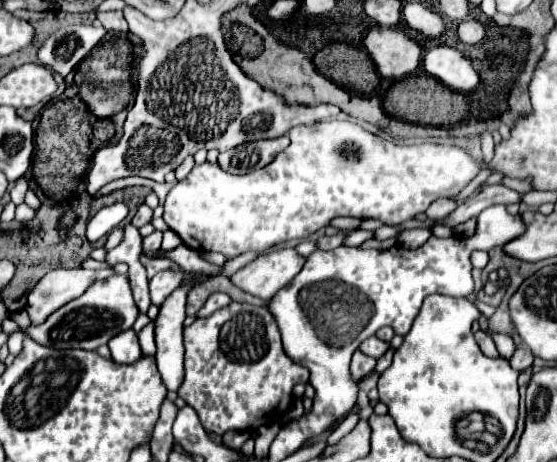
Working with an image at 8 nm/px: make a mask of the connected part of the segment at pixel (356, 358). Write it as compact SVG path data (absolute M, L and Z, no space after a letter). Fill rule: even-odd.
M355 351L355 353L353 353L353 361L351 361L351 373L355 375L355 379L361 379L361 377L371 375L373 367L375 367L375 359L373 359L373 357L363 355L361 351Z

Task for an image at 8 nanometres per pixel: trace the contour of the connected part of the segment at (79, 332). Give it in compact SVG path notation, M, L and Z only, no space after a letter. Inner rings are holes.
M113 275L105 281L95 281L93 285L87 287L87 291L69 301L67 305L59 307L55 313L51 313L47 317L45 323L41 325L31 325L27 319L25 311L13 313L11 319L17 321L17 325L37 343L43 343L45 347L55 347L55 349L87 349L87 351L95 351L97 347L105 345L113 335L117 335L119 331L131 329L135 319L139 315L139 309L135 307L135 301L131 299L131 287L127 283L125 275Z

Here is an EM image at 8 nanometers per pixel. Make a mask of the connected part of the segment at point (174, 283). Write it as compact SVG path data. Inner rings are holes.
M161 271L157 273L151 281L149 281L149 289L151 289L151 303L161 307L161 303L179 287L183 273L175 273L175 271Z

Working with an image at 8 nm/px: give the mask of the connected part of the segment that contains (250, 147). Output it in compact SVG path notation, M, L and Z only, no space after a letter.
M277 137L277 139L263 139L263 141L251 141L243 143L231 151L225 151L219 155L219 167L233 175L245 175L253 169L261 169L269 165L277 153L281 153L289 145L289 137Z

